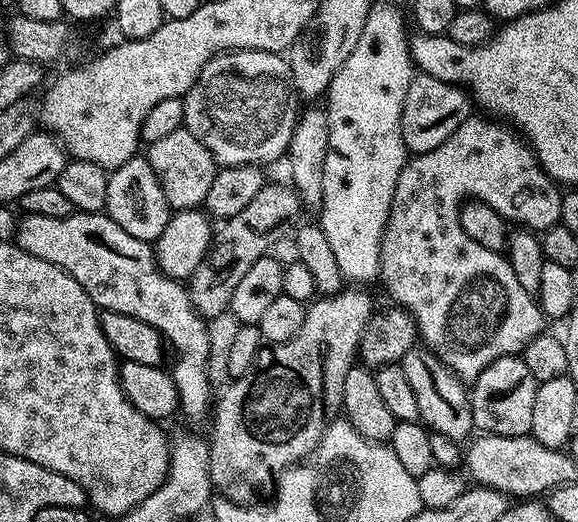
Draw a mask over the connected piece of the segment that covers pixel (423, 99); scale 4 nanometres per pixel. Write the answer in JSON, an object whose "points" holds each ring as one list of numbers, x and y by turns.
{"points":[[415,73,408,84,408,92,404,96,404,108,400,116,400,132,404,136,404,144,411,155,432,152,432,148,440,148,466,118,471,117,472,99,461,85,436,80,436,76]]}

